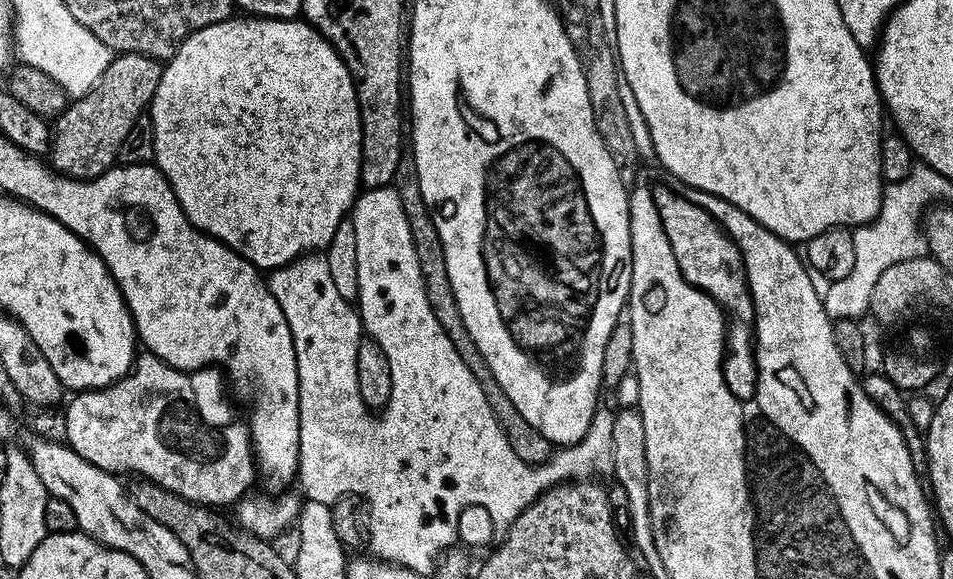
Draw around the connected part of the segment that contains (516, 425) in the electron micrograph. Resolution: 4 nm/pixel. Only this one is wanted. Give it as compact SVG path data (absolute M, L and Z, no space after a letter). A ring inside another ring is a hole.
M401 155L394 177L394 186L398 190L398 198L402 198L402 210L406 210L406 222L410 222L410 234L414 242L418 266L420 273L424 276L426 298L430 302L442 330L448 335L450 342L454 342L454 350L458 350L462 362L466 362L466 366L470 366L474 378L478 378L478 386L482 386L482 394L486 394L486 402L493 414L496 415L497 422L500 423L501 430L505 432L506 439L510 442L514 453L528 464L548 463L554 452L552 441L546 439L537 428L530 426L530 422L526 422L526 418L522 418L522 414L518 414L518 406L514 406L514 402L510 402L509 396L506 395L506 390L502 390L502 386L498 386L498 378L494 378L486 358L482 358L478 346L474 346L474 338L470 338L470 330L466 330L466 322L462 322L462 314L458 310L454 292L446 274L444 248L440 245L438 230L432 221L433 215L428 211L426 202L422 198L422 190L416 173L416 162L411 155Z

